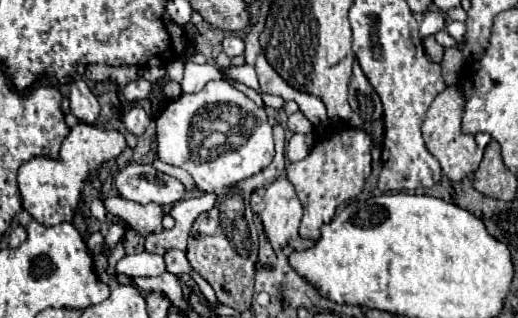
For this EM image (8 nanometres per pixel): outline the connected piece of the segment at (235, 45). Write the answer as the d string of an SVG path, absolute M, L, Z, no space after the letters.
M229 36L229 38L223 40L223 50L225 50L225 54L227 54L229 58L243 54L243 48L245 48L245 44L243 44L243 40L237 38L237 36Z

